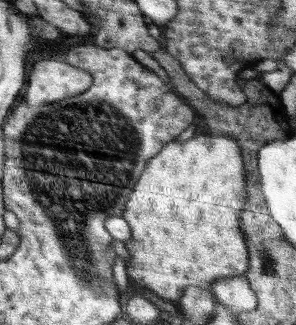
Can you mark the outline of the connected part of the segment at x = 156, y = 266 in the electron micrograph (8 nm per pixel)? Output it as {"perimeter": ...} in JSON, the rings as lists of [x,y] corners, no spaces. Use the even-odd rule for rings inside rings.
{"perimeter":[[[199,135],[191,137],[185,142],[176,142],[173,140],[168,143],[153,160],[149,160],[147,168],[143,170],[139,182],[135,184],[135,190],[129,196],[129,202],[125,206],[123,218],[127,220],[127,224],[131,226],[131,240],[125,242],[125,248],[129,252],[129,262],[127,262],[127,276],[133,282],[133,288],[145,288],[155,292],[157,296],[165,298],[167,302],[177,303],[188,286],[200,286],[208,288],[220,278],[229,278],[230,276],[241,277],[249,268],[249,251],[245,244],[243,233],[239,229],[239,212],[243,208],[243,200],[245,200],[245,177],[243,166],[243,153],[241,147],[235,143],[230,136],[225,135]]]}

